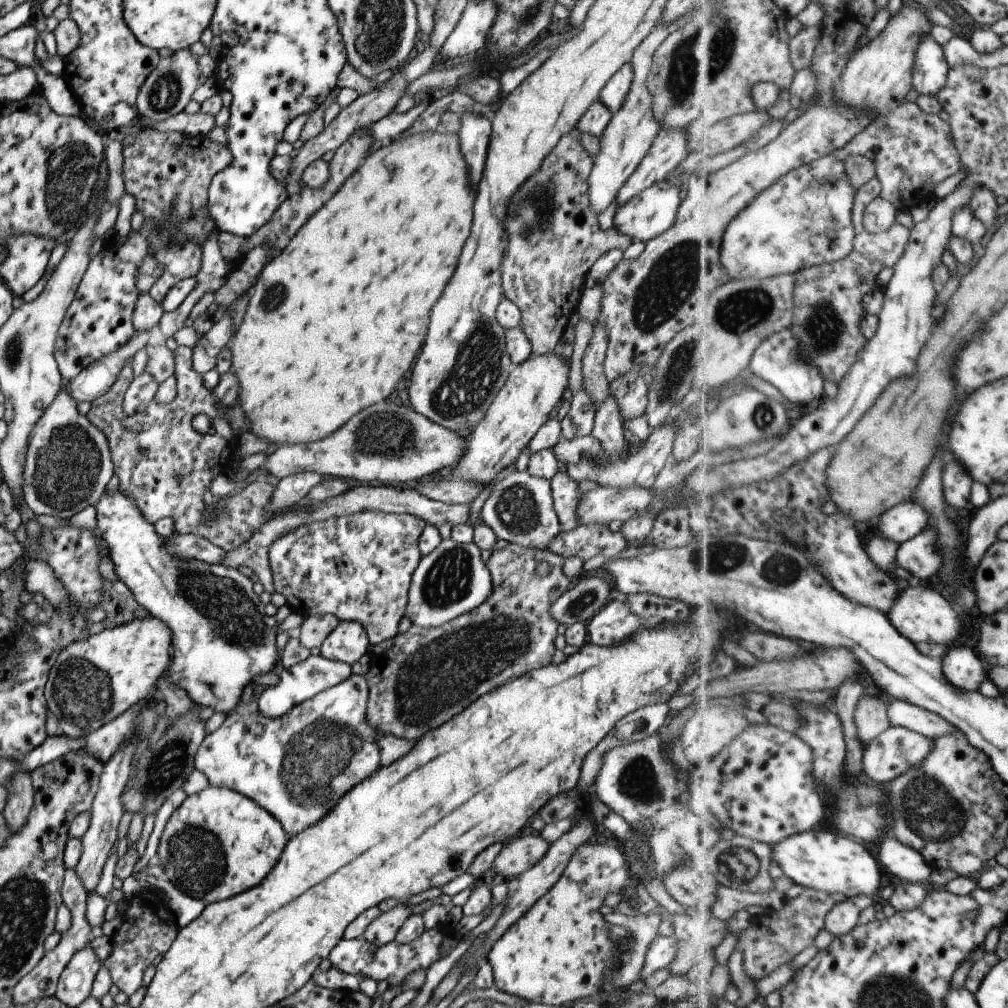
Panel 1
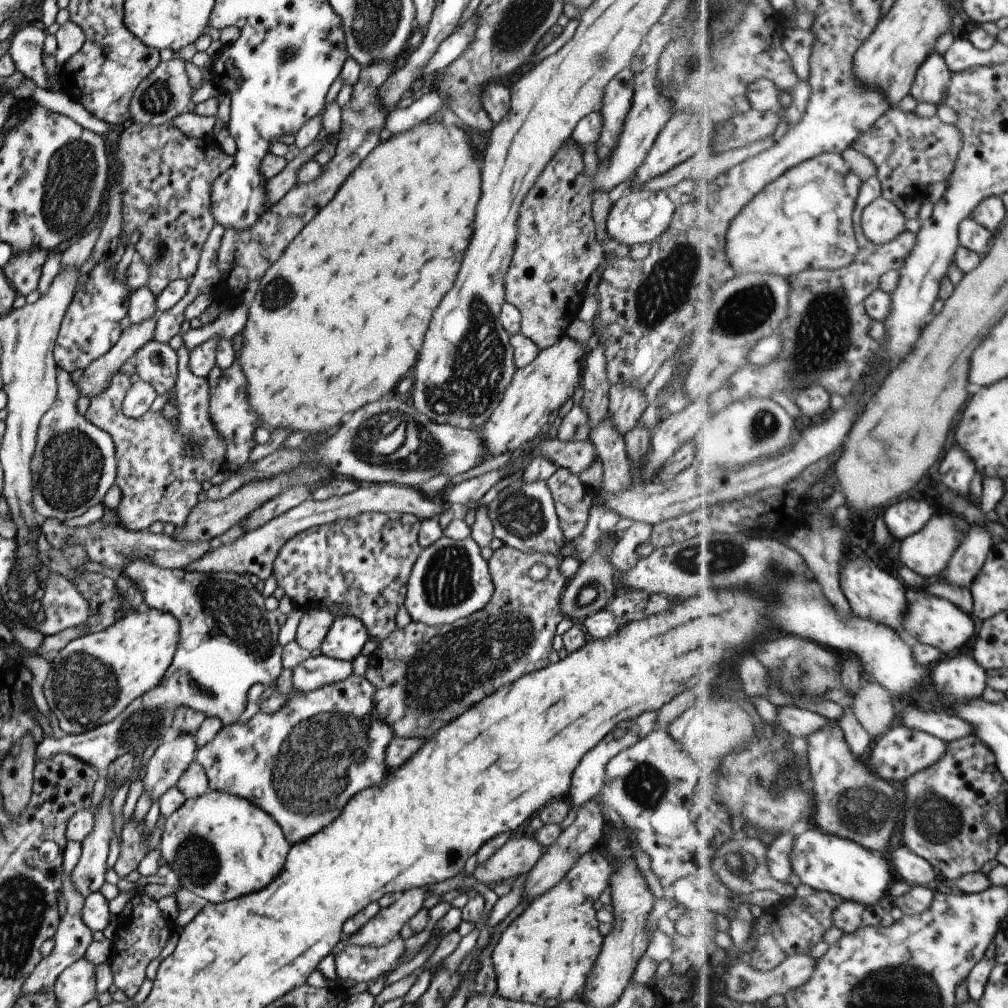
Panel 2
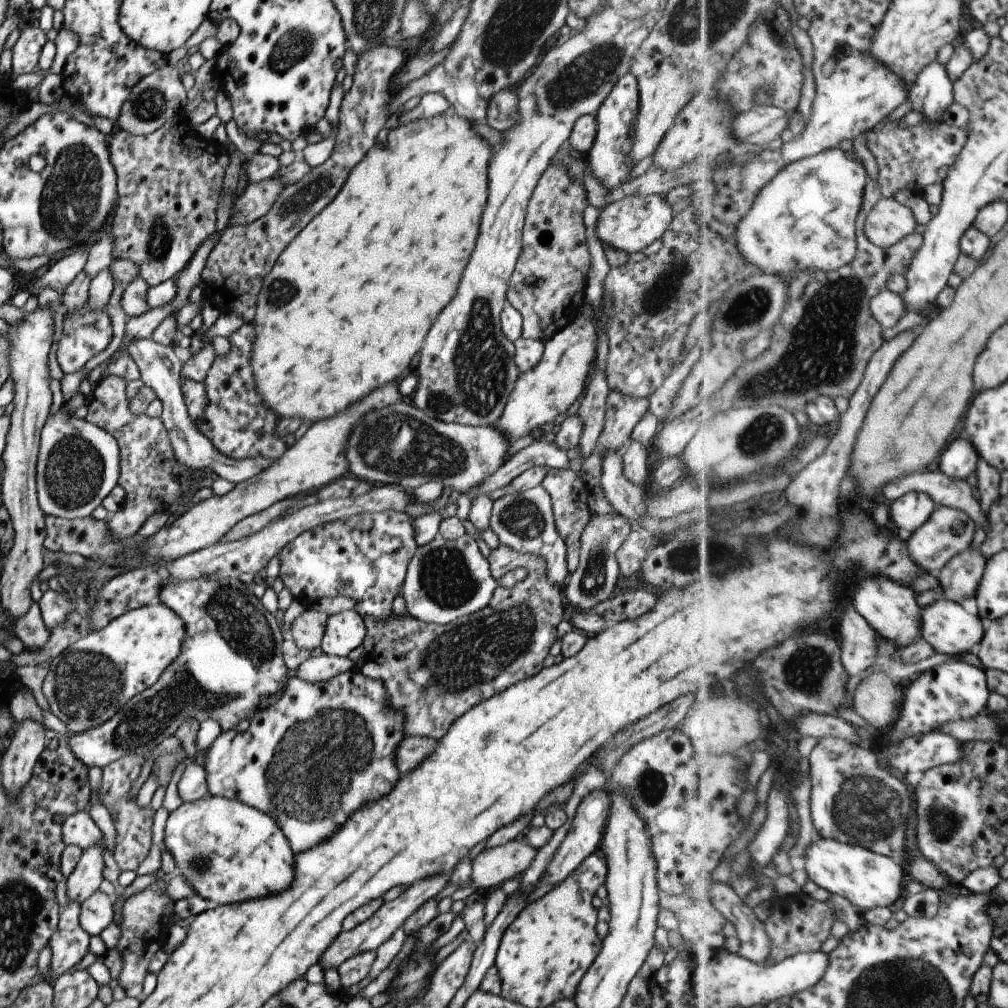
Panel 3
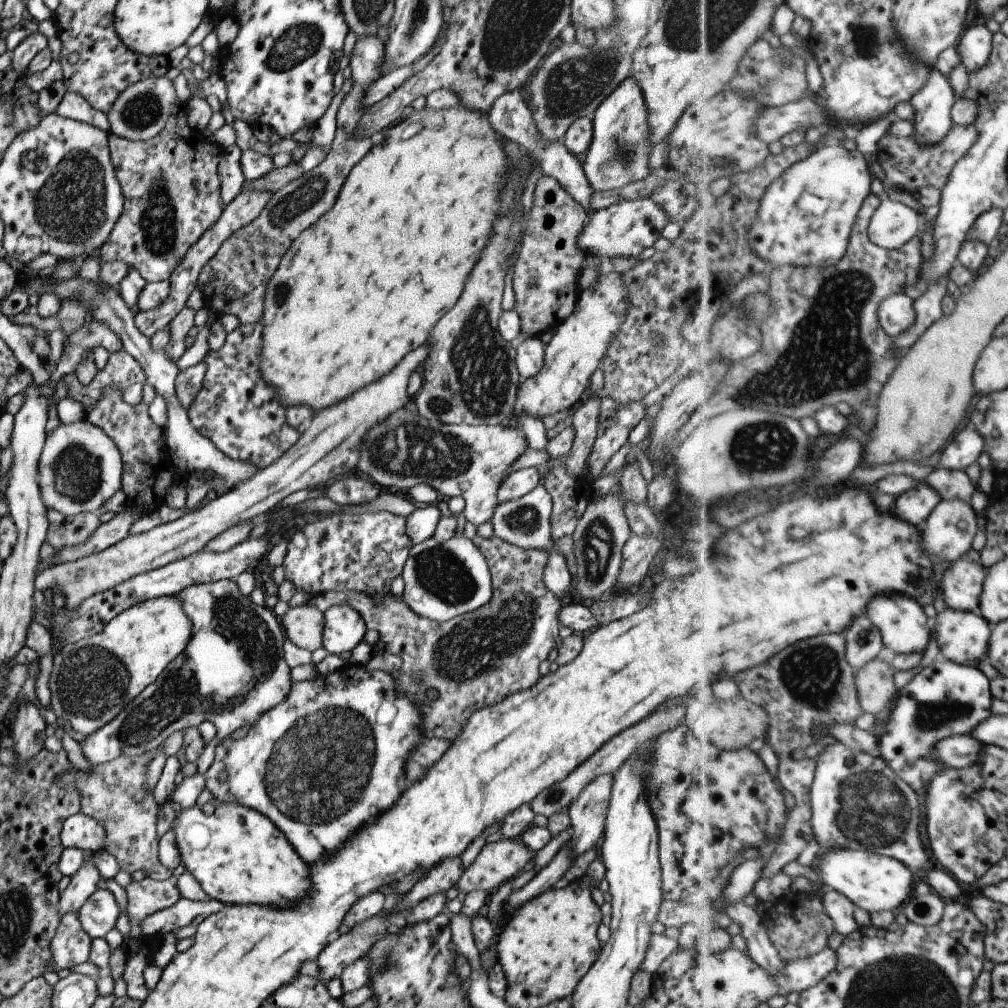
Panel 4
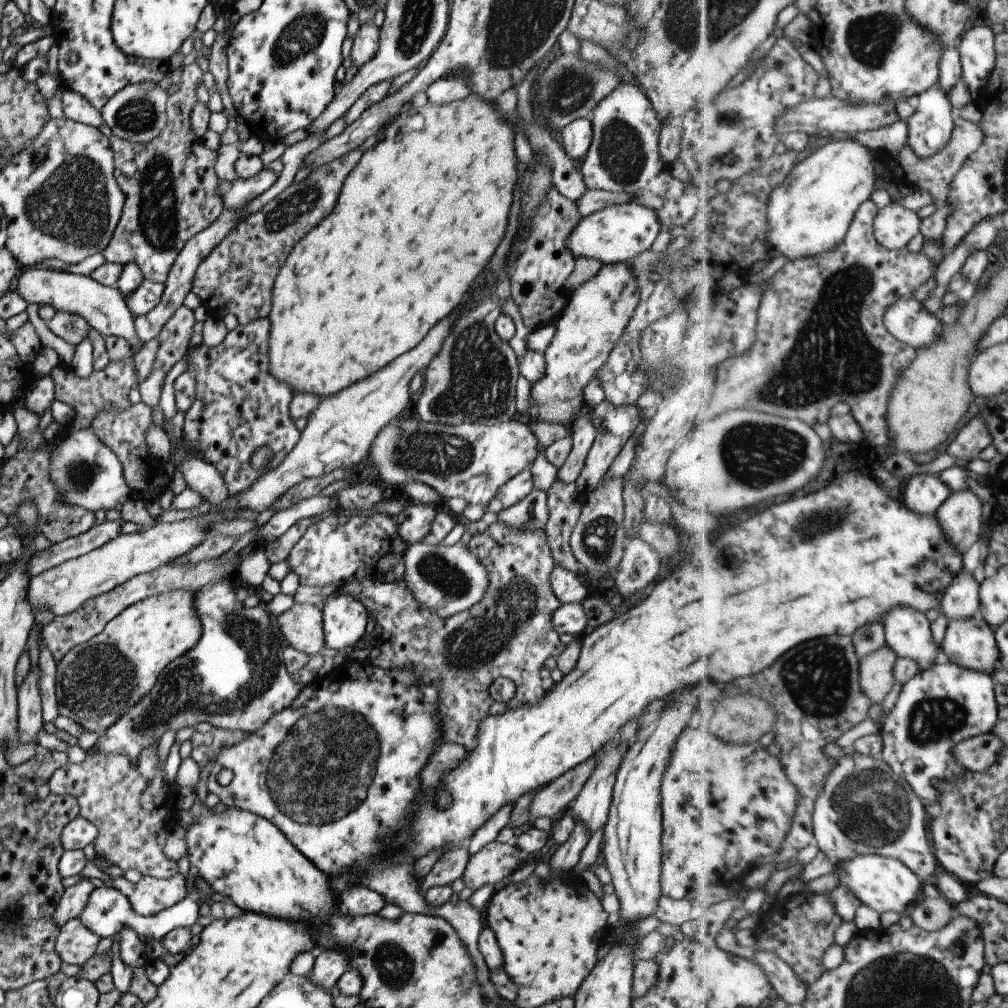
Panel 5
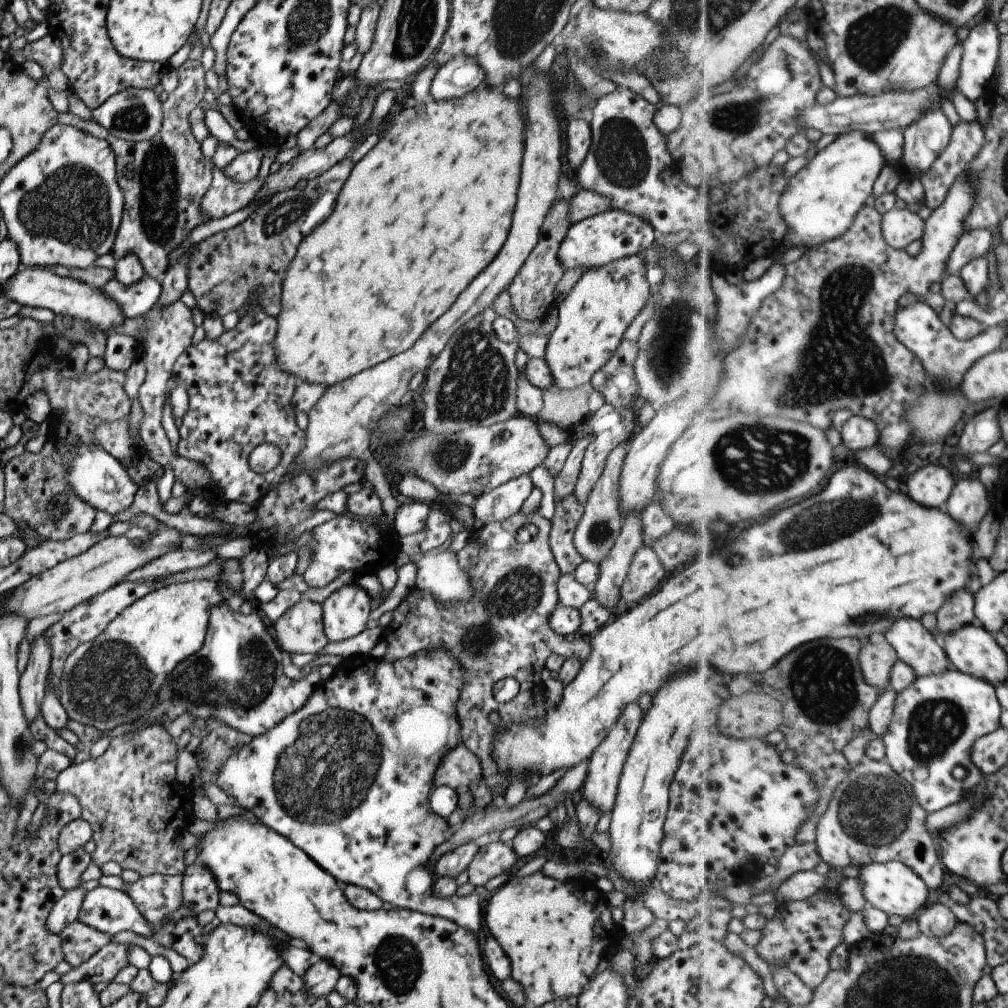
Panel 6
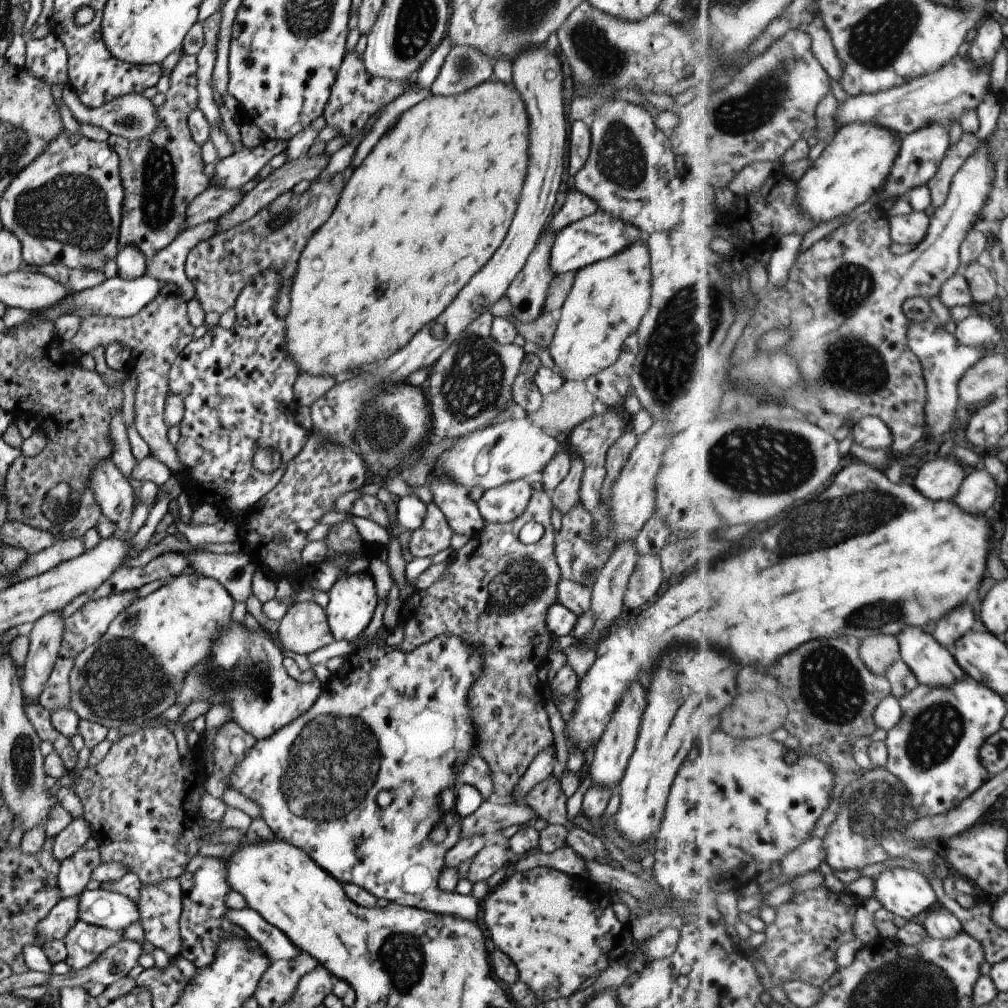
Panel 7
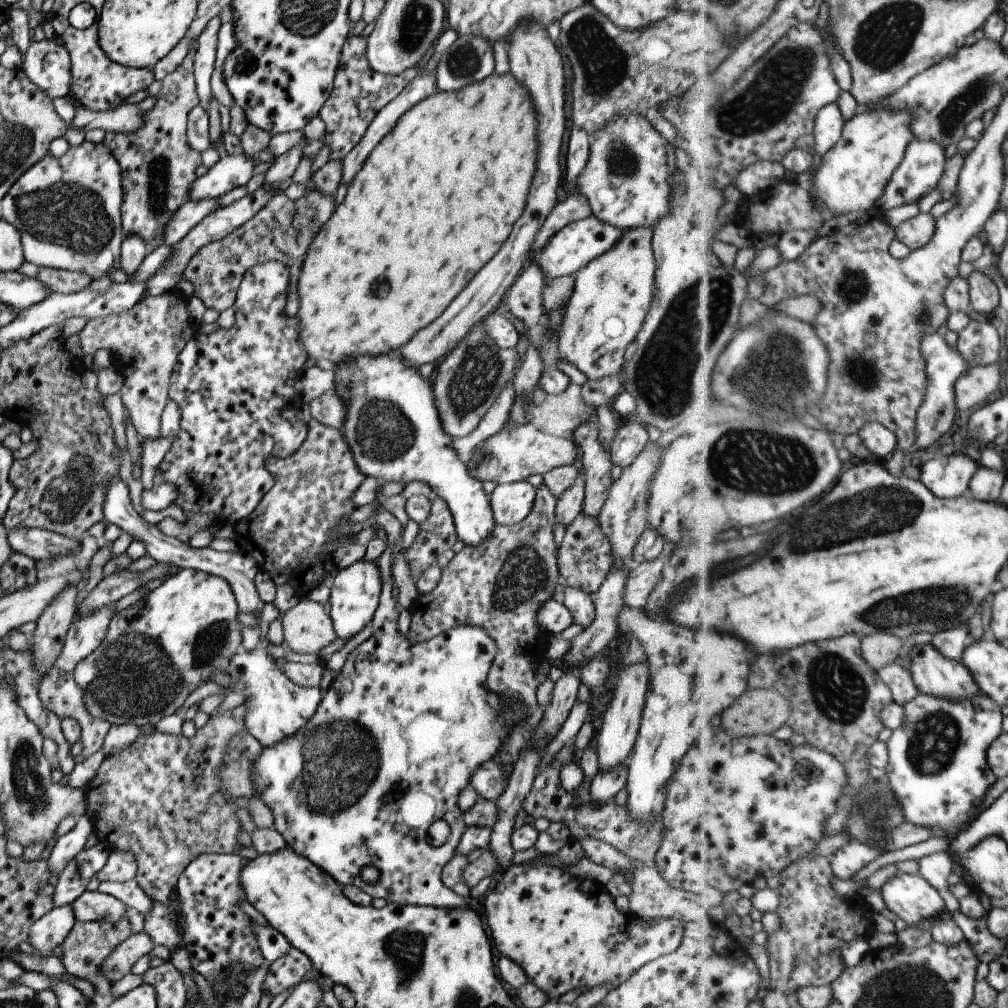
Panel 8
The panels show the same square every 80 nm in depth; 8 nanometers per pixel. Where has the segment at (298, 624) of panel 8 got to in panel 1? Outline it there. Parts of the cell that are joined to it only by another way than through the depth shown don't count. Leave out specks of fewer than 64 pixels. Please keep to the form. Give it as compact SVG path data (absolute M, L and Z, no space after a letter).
M332 614L309 615L303 618L294 635L307 650L319 648L338 620Z

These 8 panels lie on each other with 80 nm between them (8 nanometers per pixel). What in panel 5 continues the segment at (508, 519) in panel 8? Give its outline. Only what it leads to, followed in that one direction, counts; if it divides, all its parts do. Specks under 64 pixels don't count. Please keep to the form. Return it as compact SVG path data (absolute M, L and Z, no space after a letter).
M523 469L498 488L498 491L485 510L489 514L497 515L499 510L505 510L505 508L513 506L513 503L521 500L533 489L531 474L527 469Z

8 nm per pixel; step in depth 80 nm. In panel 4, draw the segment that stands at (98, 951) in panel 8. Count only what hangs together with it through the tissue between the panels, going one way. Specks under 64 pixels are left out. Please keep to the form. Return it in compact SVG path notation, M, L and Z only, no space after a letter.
M67 912L61 916L49 944L54 970L71 970L88 961L91 940L79 926L77 913Z

